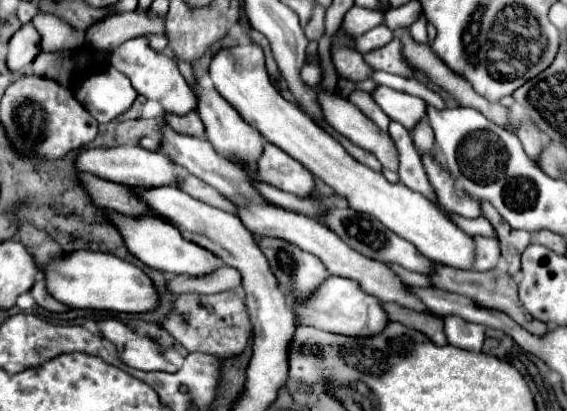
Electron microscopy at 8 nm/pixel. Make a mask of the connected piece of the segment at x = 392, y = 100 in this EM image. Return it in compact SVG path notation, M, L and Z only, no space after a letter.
M377 87L371 91L371 97L393 121L399 121L405 129L411 129L417 121L421 121L421 117L425 117L425 101L413 95L405 95L389 87Z

